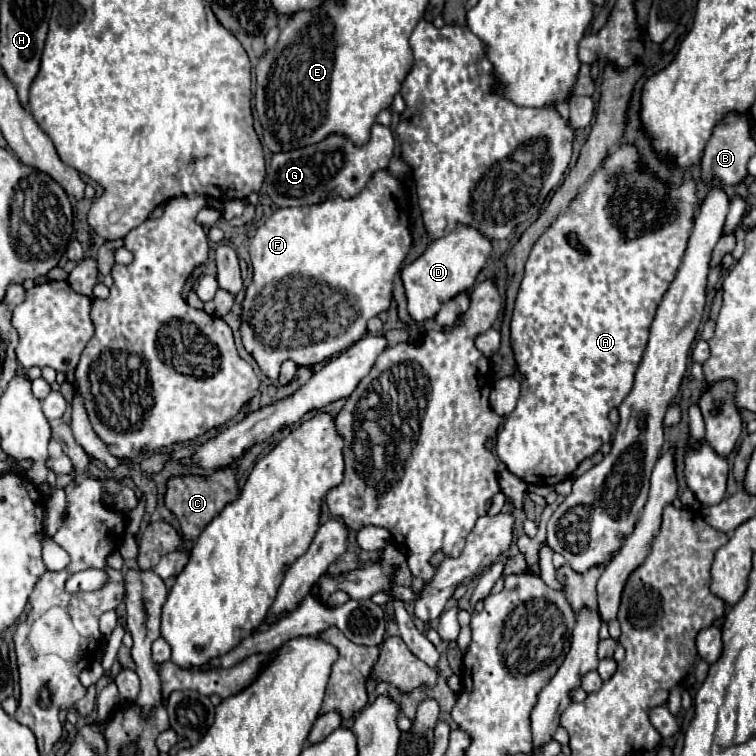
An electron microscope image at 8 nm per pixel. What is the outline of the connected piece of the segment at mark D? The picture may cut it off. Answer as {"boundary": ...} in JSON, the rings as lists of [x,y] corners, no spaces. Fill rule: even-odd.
{"boundary":[[[457,225],[457,229],[445,237],[431,241],[425,253],[401,271],[401,281],[407,295],[407,311],[411,319],[417,323],[429,321],[439,313],[443,303],[457,297],[459,293],[469,291],[479,271],[485,267],[489,253],[491,241],[487,237],[481,237],[477,229],[469,229],[465,225]]]}

